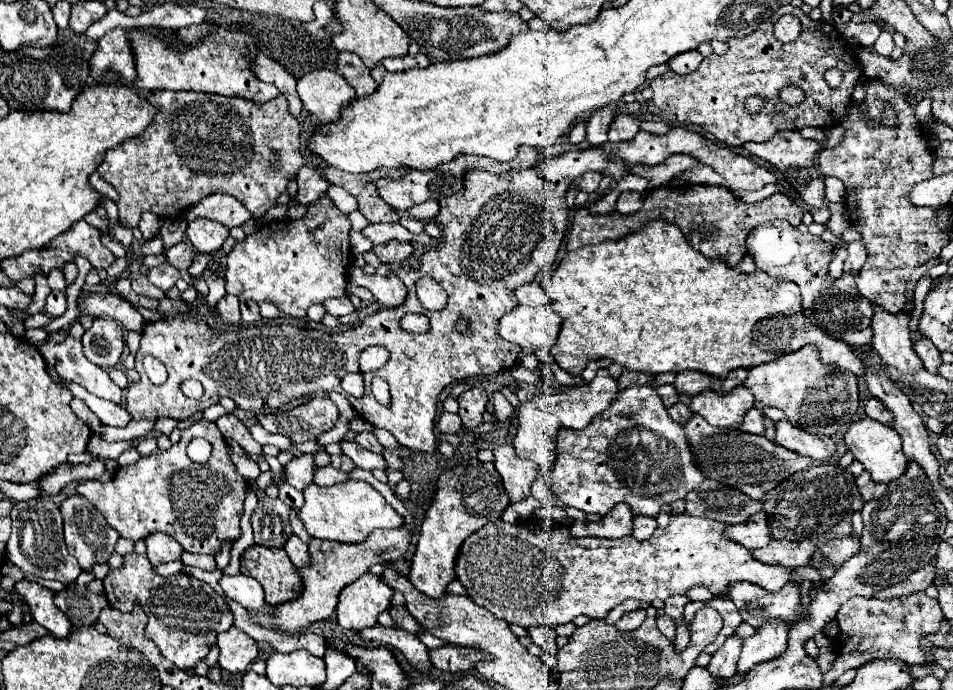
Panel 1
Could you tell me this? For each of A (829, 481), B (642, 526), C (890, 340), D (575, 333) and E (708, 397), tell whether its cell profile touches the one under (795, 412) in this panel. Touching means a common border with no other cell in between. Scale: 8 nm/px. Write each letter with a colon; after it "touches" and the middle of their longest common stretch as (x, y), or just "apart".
A: apart
B: apart
C: apart
D: touches (819, 355)
E: touches (750, 390)

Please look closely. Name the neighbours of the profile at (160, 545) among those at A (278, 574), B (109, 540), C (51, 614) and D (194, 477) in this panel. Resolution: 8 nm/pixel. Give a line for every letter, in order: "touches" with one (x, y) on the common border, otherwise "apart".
A: apart
B: apart
C: apart
D: touches (168, 535)

